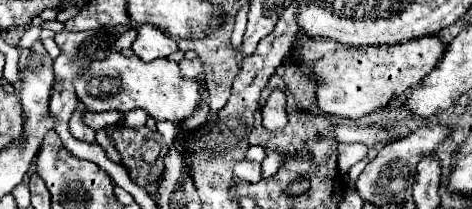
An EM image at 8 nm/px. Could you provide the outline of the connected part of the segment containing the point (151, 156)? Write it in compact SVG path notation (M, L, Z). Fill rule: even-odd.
M148 139L148 141L142 145L142 159L152 165L152 163L158 159L158 155L160 155L160 143L158 143L156 139Z

